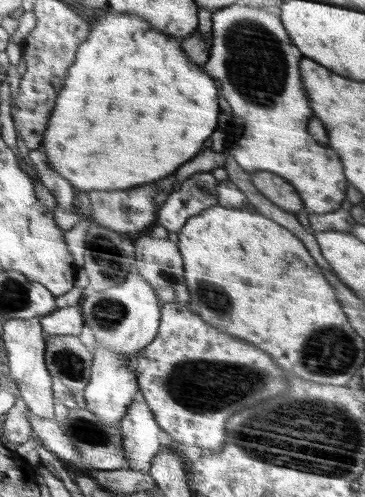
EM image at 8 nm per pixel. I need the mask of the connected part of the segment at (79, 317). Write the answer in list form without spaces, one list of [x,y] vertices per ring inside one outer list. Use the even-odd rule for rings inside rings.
[[[81,302],[73,307],[60,308],[54,314],[43,317],[42,322],[47,334],[58,336],[74,335],[79,337],[86,326]]]

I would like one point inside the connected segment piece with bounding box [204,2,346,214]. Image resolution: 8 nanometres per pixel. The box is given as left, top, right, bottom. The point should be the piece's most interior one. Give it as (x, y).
(255, 61)

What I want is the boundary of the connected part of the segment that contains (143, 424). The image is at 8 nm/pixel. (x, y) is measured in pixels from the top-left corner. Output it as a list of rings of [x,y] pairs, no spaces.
[[[142,390],[135,397],[120,427],[125,438],[125,453],[130,460],[129,469],[151,473],[154,459],[164,447],[160,442],[163,428]]]

